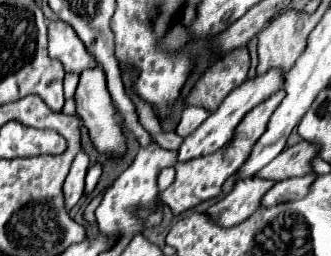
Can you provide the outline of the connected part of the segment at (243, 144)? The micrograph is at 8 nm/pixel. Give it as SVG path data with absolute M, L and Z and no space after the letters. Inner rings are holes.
M279 90L279 92L275 92L271 98L267 98L267 100L261 102L259 106L255 106L251 112L247 112L247 116L243 118L243 122L239 122L239 126L235 128L235 136L233 136L231 142L225 146L225 150L219 150L215 153L217 157L220 158L214 158L214 154L209 154L207 156L201 156L201 158L195 158L195 160L189 160L189 162L177 164L177 166L175 166L175 180L173 180L173 184L171 184L167 190L161 192L161 202L163 202L165 206L169 206L173 214L179 215L181 212L185 212L185 210L189 210L189 208L193 208L193 206L197 206L197 204L209 200L209 198L219 196L223 182L225 182L229 176L233 176L233 174L245 164L245 160L249 158L253 144L255 144L255 142L261 138L261 134L265 132L267 122L269 122L269 118L271 118L271 114L275 112L275 108L281 104L283 96L285 96L285 92Z

